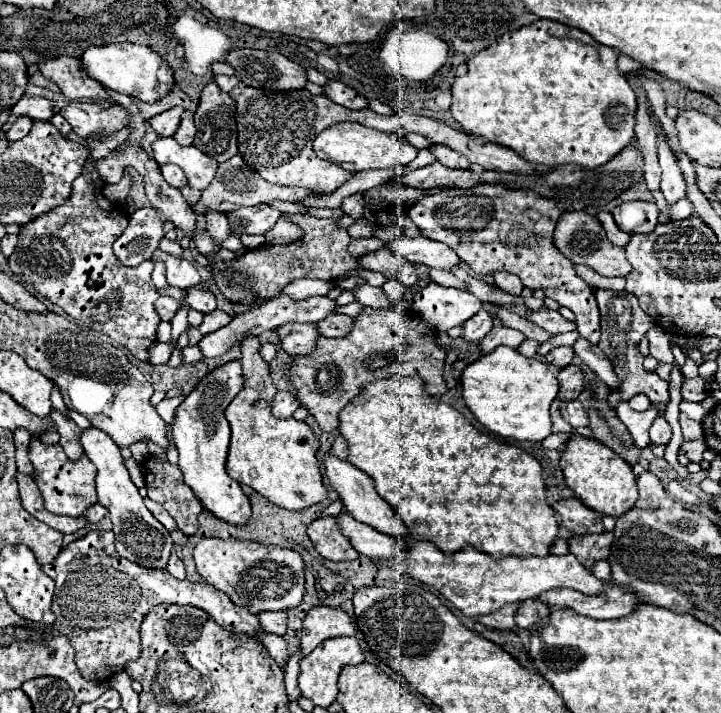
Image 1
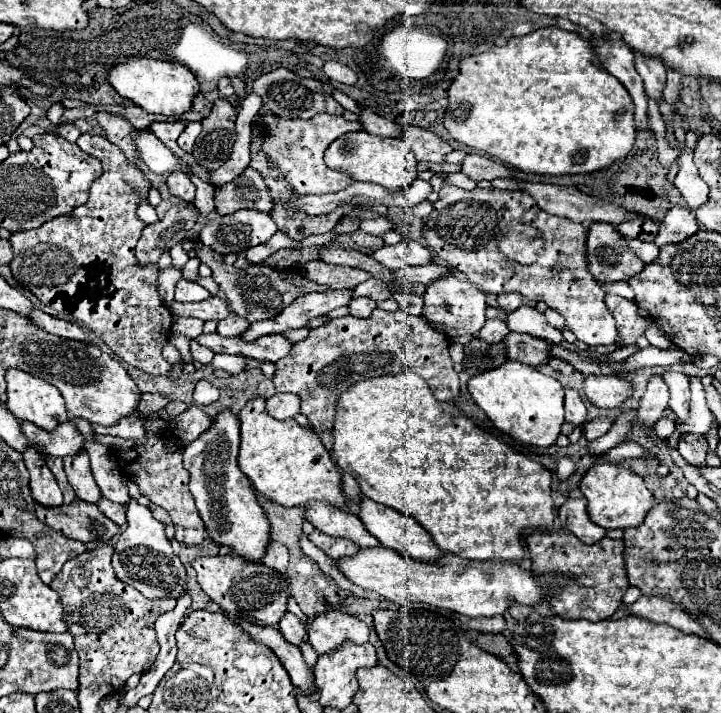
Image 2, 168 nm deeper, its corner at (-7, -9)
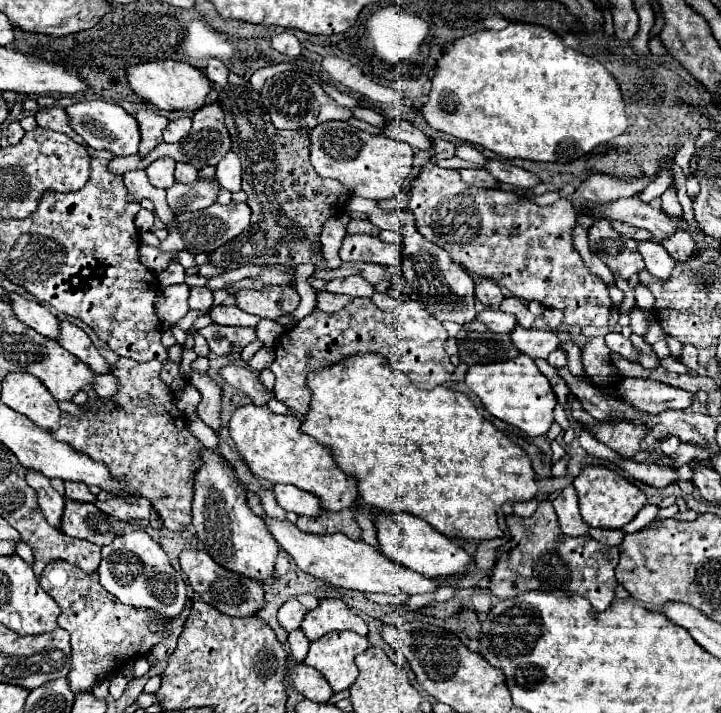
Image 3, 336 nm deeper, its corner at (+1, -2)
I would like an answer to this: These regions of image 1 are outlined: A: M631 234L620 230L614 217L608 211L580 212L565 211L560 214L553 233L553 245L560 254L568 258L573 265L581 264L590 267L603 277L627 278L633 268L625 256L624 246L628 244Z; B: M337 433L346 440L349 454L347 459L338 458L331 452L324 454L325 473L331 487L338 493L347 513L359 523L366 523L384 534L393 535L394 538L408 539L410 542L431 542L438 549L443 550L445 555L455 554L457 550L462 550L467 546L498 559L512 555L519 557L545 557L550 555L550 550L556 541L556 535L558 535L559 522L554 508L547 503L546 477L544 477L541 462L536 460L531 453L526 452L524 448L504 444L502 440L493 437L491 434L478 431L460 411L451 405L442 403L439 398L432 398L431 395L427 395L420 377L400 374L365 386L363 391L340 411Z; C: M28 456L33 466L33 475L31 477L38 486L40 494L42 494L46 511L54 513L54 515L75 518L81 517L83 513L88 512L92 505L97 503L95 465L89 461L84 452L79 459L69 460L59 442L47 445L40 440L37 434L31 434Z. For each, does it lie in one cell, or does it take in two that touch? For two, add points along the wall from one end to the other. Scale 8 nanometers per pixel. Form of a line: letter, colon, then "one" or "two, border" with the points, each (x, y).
A: two, border (595, 213), (594, 215), (599, 220), (605, 236), (622, 248)
B: two, border (346, 459), (371, 478), (375, 490), (395, 509), (406, 529), (407, 538)
C: one

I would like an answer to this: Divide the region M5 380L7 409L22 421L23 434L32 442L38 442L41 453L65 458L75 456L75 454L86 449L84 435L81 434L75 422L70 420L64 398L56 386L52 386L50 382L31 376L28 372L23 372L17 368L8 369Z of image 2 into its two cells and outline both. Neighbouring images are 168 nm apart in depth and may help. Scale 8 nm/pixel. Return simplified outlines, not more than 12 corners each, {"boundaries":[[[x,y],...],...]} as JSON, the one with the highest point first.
{"boundaries":[[[5,374],[7,409],[52,432],[70,419],[56,386]],[[70,419],[52,432],[22,421],[26,438],[41,453],[75,456],[86,449],[84,435]]]}

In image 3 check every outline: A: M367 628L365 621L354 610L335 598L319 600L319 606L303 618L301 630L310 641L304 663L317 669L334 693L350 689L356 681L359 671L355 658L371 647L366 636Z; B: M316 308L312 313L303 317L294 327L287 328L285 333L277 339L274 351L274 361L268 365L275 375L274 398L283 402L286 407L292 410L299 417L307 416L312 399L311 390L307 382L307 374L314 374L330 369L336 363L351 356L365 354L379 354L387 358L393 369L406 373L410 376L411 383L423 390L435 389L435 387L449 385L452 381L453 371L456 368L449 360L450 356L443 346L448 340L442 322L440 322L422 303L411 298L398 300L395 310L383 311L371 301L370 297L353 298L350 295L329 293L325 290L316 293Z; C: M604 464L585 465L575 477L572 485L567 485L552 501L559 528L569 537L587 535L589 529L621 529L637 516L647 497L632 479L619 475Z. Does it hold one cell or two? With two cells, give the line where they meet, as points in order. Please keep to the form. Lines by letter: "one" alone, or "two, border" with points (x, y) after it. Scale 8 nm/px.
A: two, border (365, 636), (352, 630), (337, 629), (327, 632), (310, 642)
B: two, border (354, 300), (351, 300), (340, 310), (334, 312), (326, 312), (316, 308)
C: two, border (573, 484), (572, 486), (577, 495), (580, 517), (589, 528)

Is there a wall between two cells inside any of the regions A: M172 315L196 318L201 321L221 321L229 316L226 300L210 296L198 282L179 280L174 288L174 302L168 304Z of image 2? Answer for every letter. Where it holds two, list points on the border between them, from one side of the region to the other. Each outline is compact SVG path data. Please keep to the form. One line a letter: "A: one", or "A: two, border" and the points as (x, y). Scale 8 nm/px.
A: two, border (210, 296), (199, 301), (174, 301)

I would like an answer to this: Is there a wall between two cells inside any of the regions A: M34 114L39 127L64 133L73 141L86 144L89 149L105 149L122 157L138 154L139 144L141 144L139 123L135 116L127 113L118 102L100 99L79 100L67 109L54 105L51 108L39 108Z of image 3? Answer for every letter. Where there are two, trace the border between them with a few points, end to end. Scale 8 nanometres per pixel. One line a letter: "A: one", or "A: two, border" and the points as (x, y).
A: two, border (66, 109), (65, 112), (70, 118), (71, 126), (83, 139), (84, 143)

